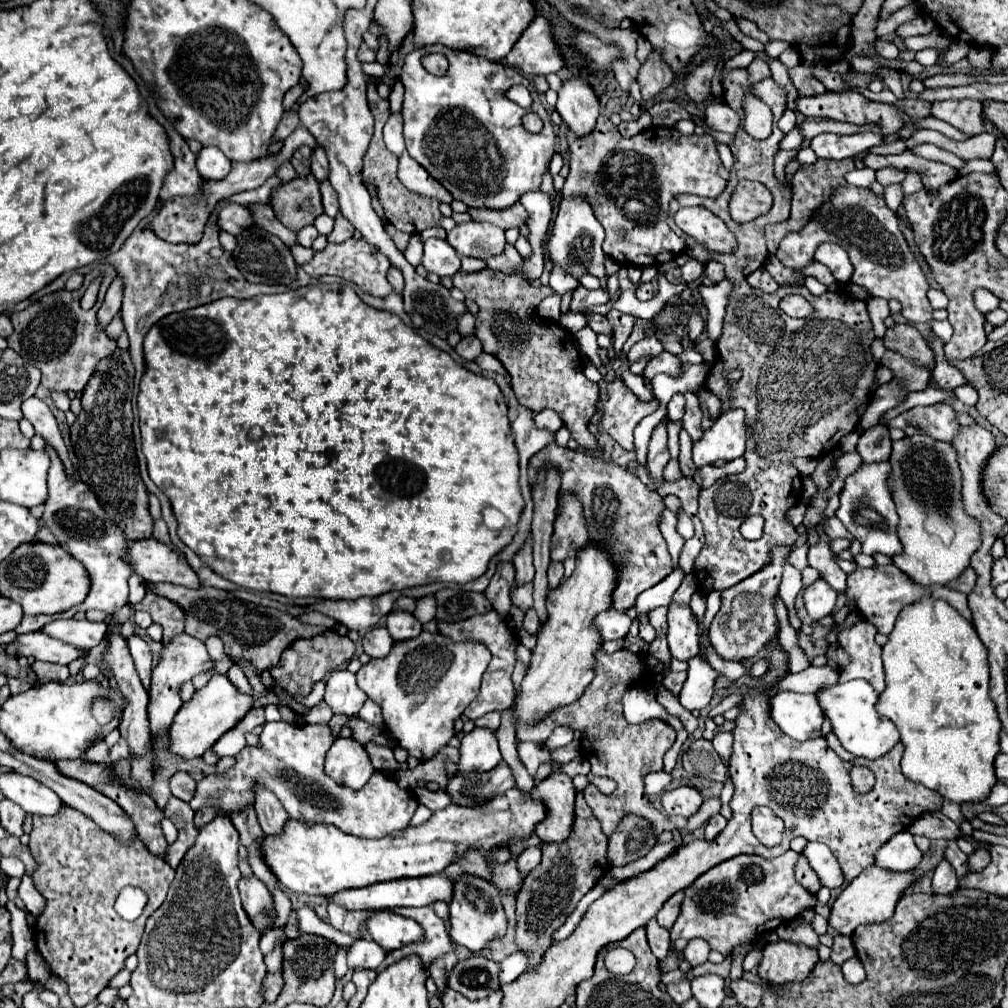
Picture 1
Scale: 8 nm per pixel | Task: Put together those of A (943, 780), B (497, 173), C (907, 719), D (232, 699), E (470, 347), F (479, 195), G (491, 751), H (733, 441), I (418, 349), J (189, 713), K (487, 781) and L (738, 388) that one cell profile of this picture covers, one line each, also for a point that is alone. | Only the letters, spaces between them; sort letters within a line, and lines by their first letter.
A C
B F
D J
E
G
H
I
K
L

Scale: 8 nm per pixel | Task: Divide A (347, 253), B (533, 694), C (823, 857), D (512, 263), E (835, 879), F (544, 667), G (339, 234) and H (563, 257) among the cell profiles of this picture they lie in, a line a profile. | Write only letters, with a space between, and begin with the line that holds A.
A
B F
C E
D
G
H

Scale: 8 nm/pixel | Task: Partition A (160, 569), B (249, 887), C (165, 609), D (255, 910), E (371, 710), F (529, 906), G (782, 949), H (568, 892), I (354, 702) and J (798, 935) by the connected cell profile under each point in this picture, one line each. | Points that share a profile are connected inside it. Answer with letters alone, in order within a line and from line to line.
A
B D
C
E
F H
G
I
J

